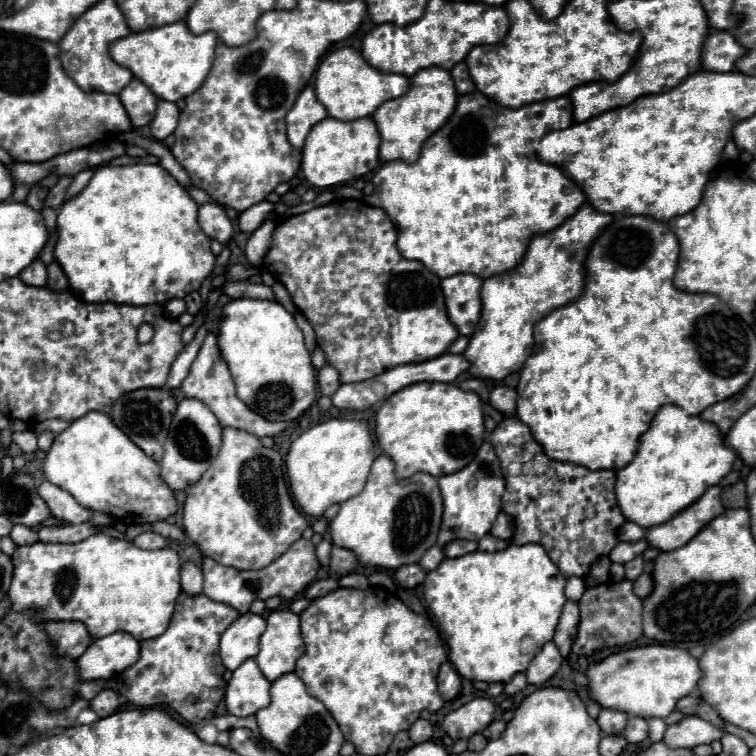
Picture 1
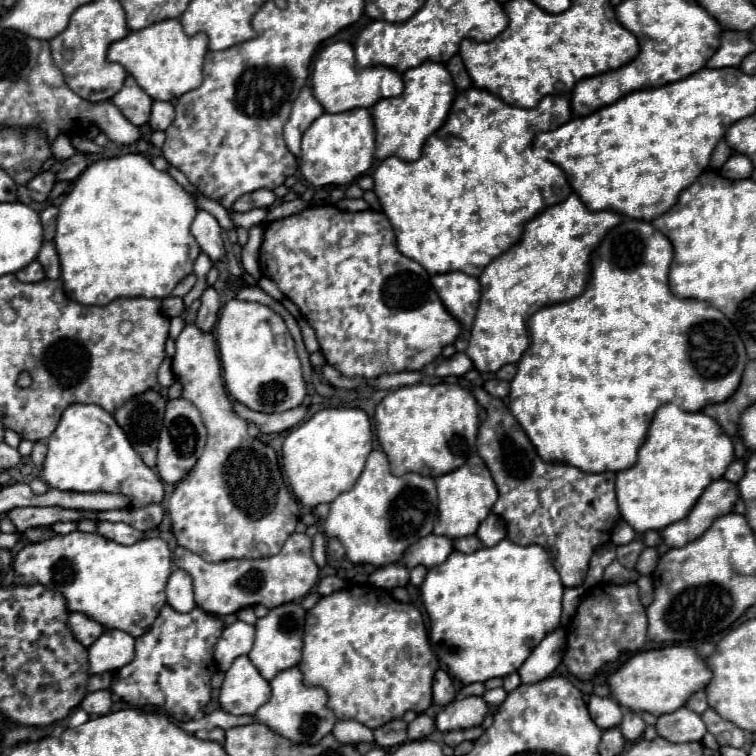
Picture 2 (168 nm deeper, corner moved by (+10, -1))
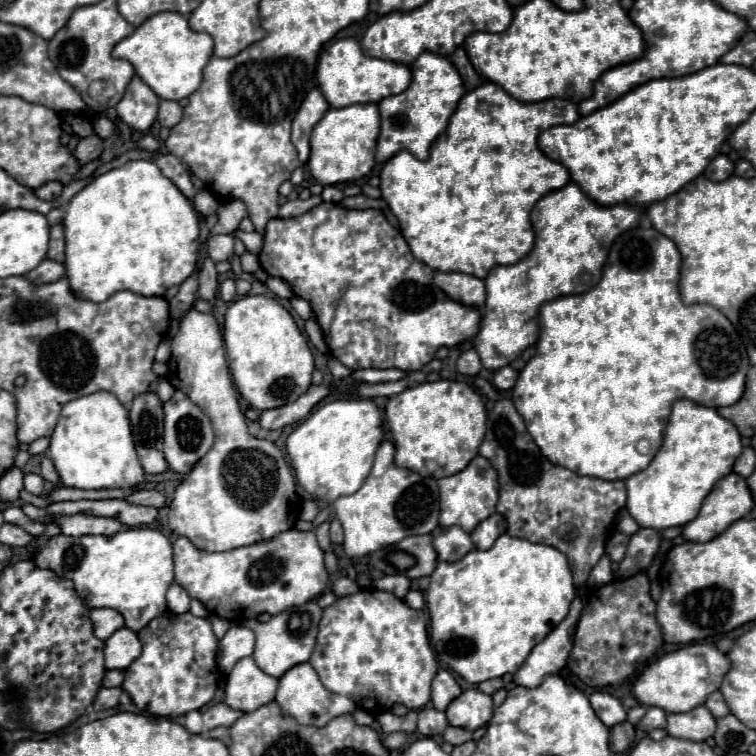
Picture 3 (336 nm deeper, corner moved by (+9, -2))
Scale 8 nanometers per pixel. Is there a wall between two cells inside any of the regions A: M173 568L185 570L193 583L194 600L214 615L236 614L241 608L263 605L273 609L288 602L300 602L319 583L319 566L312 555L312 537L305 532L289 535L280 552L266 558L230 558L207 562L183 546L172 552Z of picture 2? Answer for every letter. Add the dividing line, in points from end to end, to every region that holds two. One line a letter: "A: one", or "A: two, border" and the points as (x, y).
A: one

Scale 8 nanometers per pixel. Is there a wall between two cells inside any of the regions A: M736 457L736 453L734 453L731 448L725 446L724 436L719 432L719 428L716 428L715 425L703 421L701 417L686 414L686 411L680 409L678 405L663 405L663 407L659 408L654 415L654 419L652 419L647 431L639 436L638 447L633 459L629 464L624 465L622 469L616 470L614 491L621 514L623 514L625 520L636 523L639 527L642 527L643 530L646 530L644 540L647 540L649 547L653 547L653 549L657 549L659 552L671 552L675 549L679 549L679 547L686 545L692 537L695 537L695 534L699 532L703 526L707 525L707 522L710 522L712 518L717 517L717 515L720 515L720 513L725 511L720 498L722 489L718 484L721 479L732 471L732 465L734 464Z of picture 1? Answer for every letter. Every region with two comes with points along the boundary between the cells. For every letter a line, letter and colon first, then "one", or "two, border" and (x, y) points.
A: two, border (717, 486), (709, 486), (693, 502), (670, 518), (645, 529)

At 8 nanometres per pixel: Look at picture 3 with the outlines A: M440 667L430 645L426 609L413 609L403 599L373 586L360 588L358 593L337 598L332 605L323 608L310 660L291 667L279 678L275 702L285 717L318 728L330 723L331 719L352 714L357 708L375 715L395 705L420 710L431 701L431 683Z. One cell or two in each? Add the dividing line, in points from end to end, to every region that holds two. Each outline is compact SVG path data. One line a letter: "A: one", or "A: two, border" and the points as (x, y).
A: two, border (309, 662), (319, 680), (329, 690), (346, 696), (357, 707)

